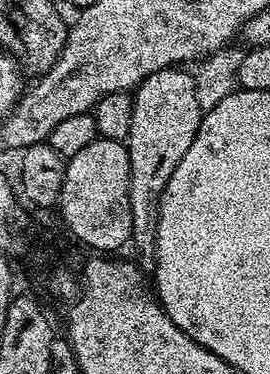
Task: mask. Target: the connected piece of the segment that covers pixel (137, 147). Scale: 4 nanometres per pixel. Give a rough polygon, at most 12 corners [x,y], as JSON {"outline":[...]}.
{"outline":[[195,74],[132,93],[130,241],[156,260],[164,187],[202,122]]}

